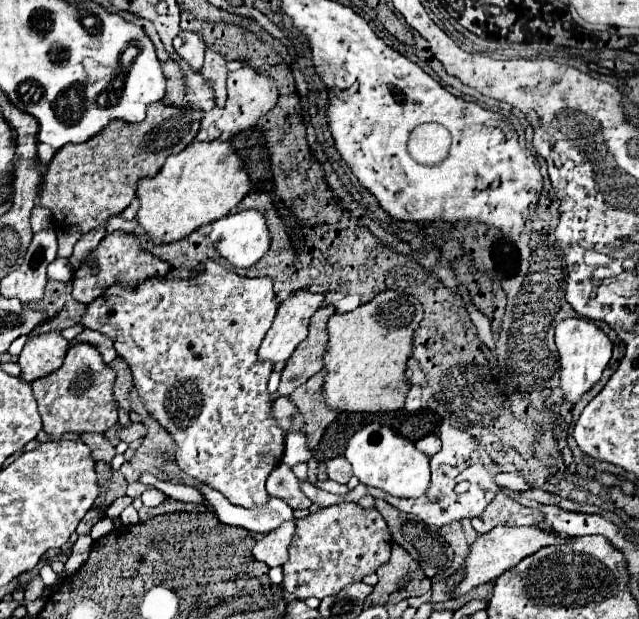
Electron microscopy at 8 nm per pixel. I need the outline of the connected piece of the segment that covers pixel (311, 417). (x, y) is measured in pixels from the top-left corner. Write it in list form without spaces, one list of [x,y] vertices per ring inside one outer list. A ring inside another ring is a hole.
[[[323,371],[313,375],[307,383],[303,383],[289,395],[291,403],[299,409],[299,413],[305,419],[303,433],[307,437],[309,449],[313,449],[319,443],[325,427],[337,417],[337,411],[329,411],[329,407],[323,403],[321,385],[323,385]]]

